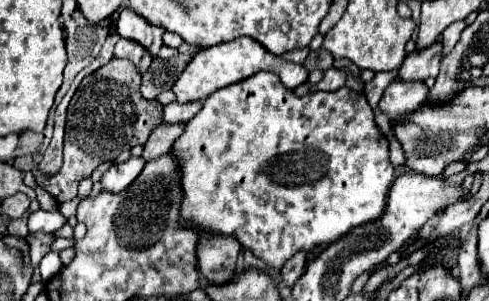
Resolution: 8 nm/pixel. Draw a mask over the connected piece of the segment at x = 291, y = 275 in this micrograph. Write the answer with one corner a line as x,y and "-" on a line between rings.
296,253
294,259
290,259
290,261
282,267
282,279
284,279
288,285
294,285
304,273
306,273
306,253

